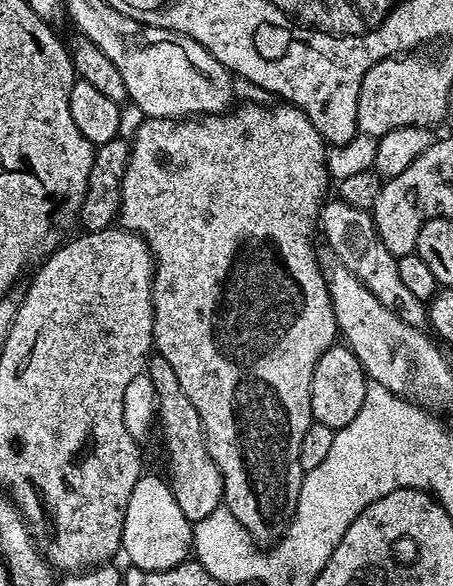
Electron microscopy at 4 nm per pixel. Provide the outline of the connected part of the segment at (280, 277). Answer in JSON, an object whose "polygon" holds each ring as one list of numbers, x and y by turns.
{"polygon":[[288,103,273,104,277,105,271,106,270,109,264,109,261,105,241,105,237,110,234,108,232,111,226,111,220,115,193,115,188,119,146,117,139,129,135,131,135,135,131,140,129,161,126,164,126,171,120,183,119,202,120,224,128,229,130,233,137,234,148,245,149,252,153,254,155,262,153,266,153,344,156,352,163,359,167,359,167,363,171,363,175,376,179,379,179,387,183,387,187,399,191,399,191,403,195,406,195,411,199,411,199,419,203,423,203,431,205,432,207,451,211,455,211,459,215,459,215,467,219,467,221,478,225,484,224,508,229,509,231,515,235,515,235,519,239,519,239,523,243,523,243,527,253,536,258,546,261,547,276,545,280,541,281,536,285,534,285,530,289,528,290,520,299,499,303,476,303,470,299,463,299,443,303,443,303,435,307,435,307,427,314,424,313,412,311,411,311,375,315,371,315,363,321,358,323,351,331,348,339,337,335,311,333,310,333,304,329,302,329,286,325,284,325,273,323,269,317,266,317,257,313,254,313,229,315,233,319,225,321,206,327,197,325,192,329,189,329,183,331,184,331,176,326,165,327,142,311,123,311,119,307,119,307,115,303,110,296,109,294,105]]}

